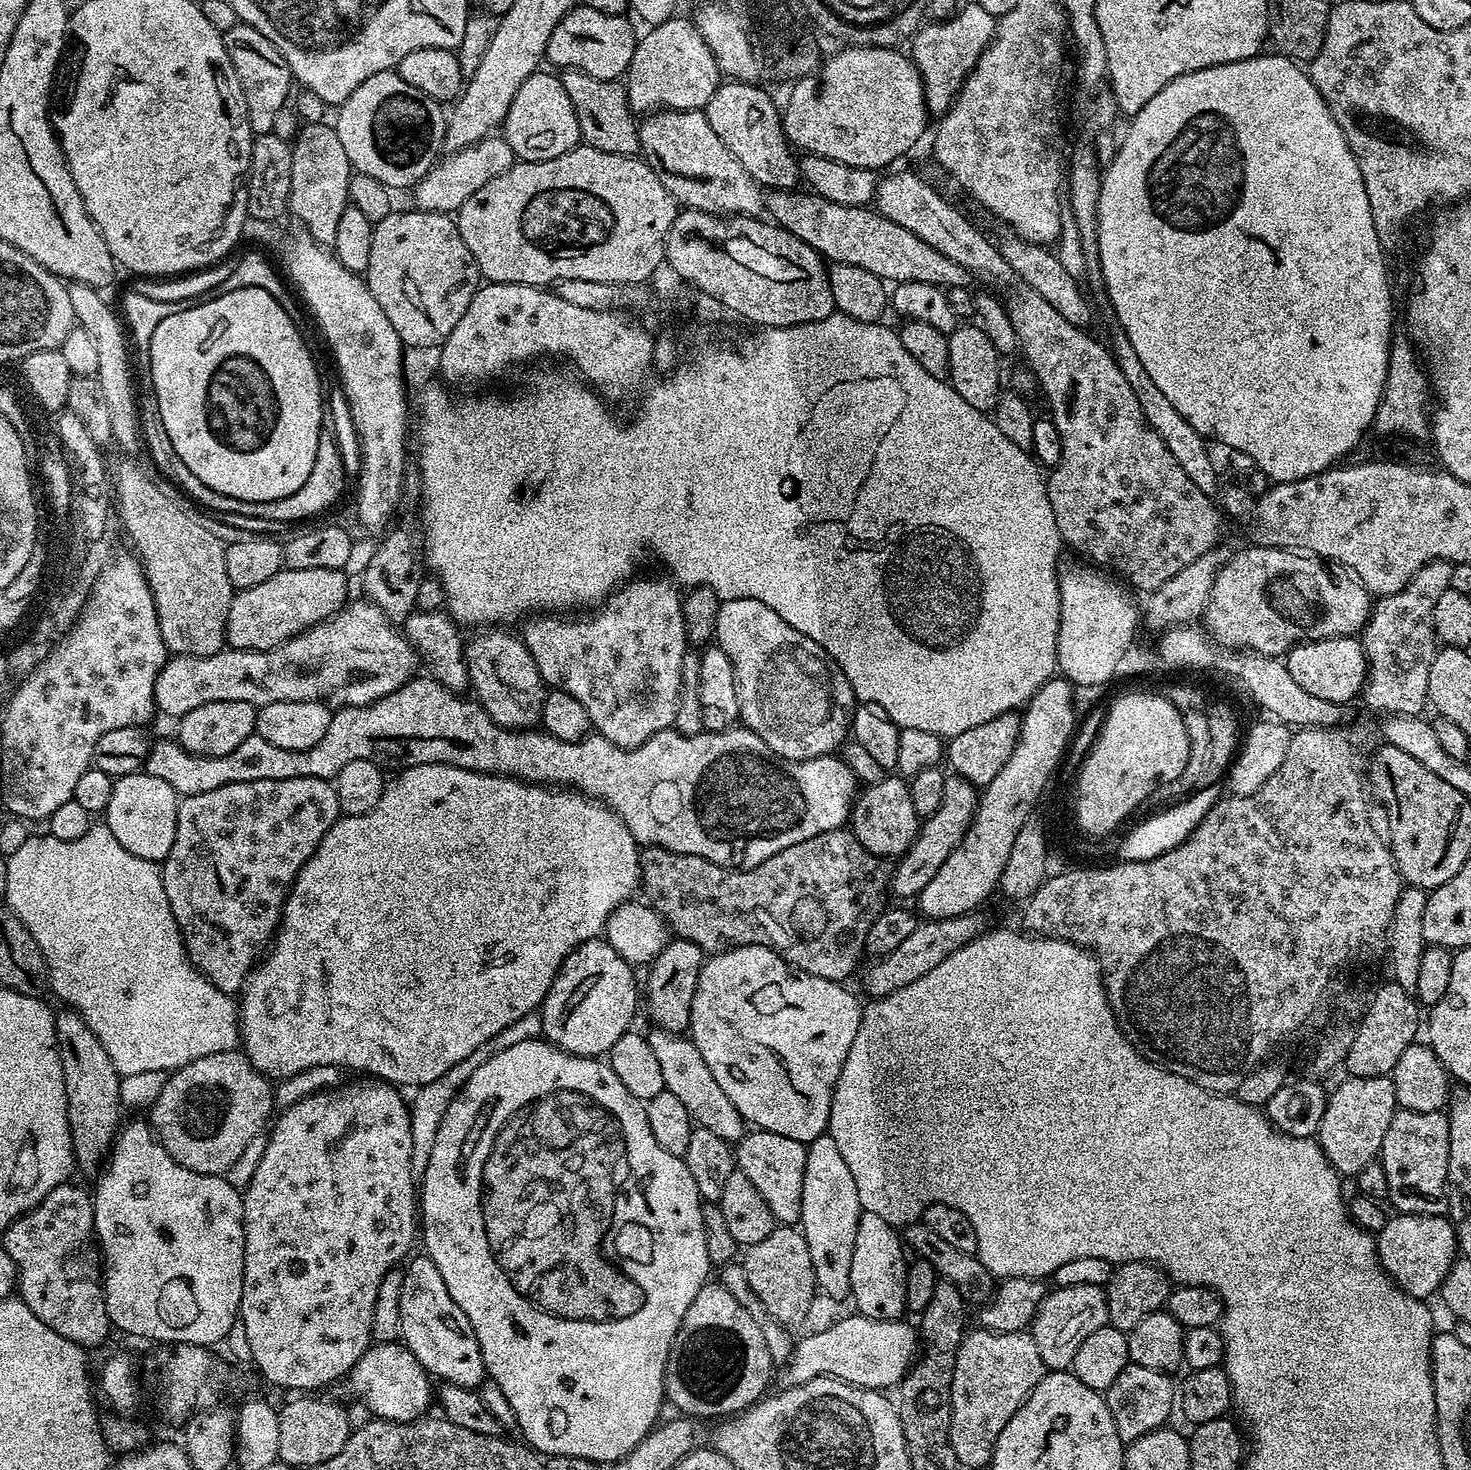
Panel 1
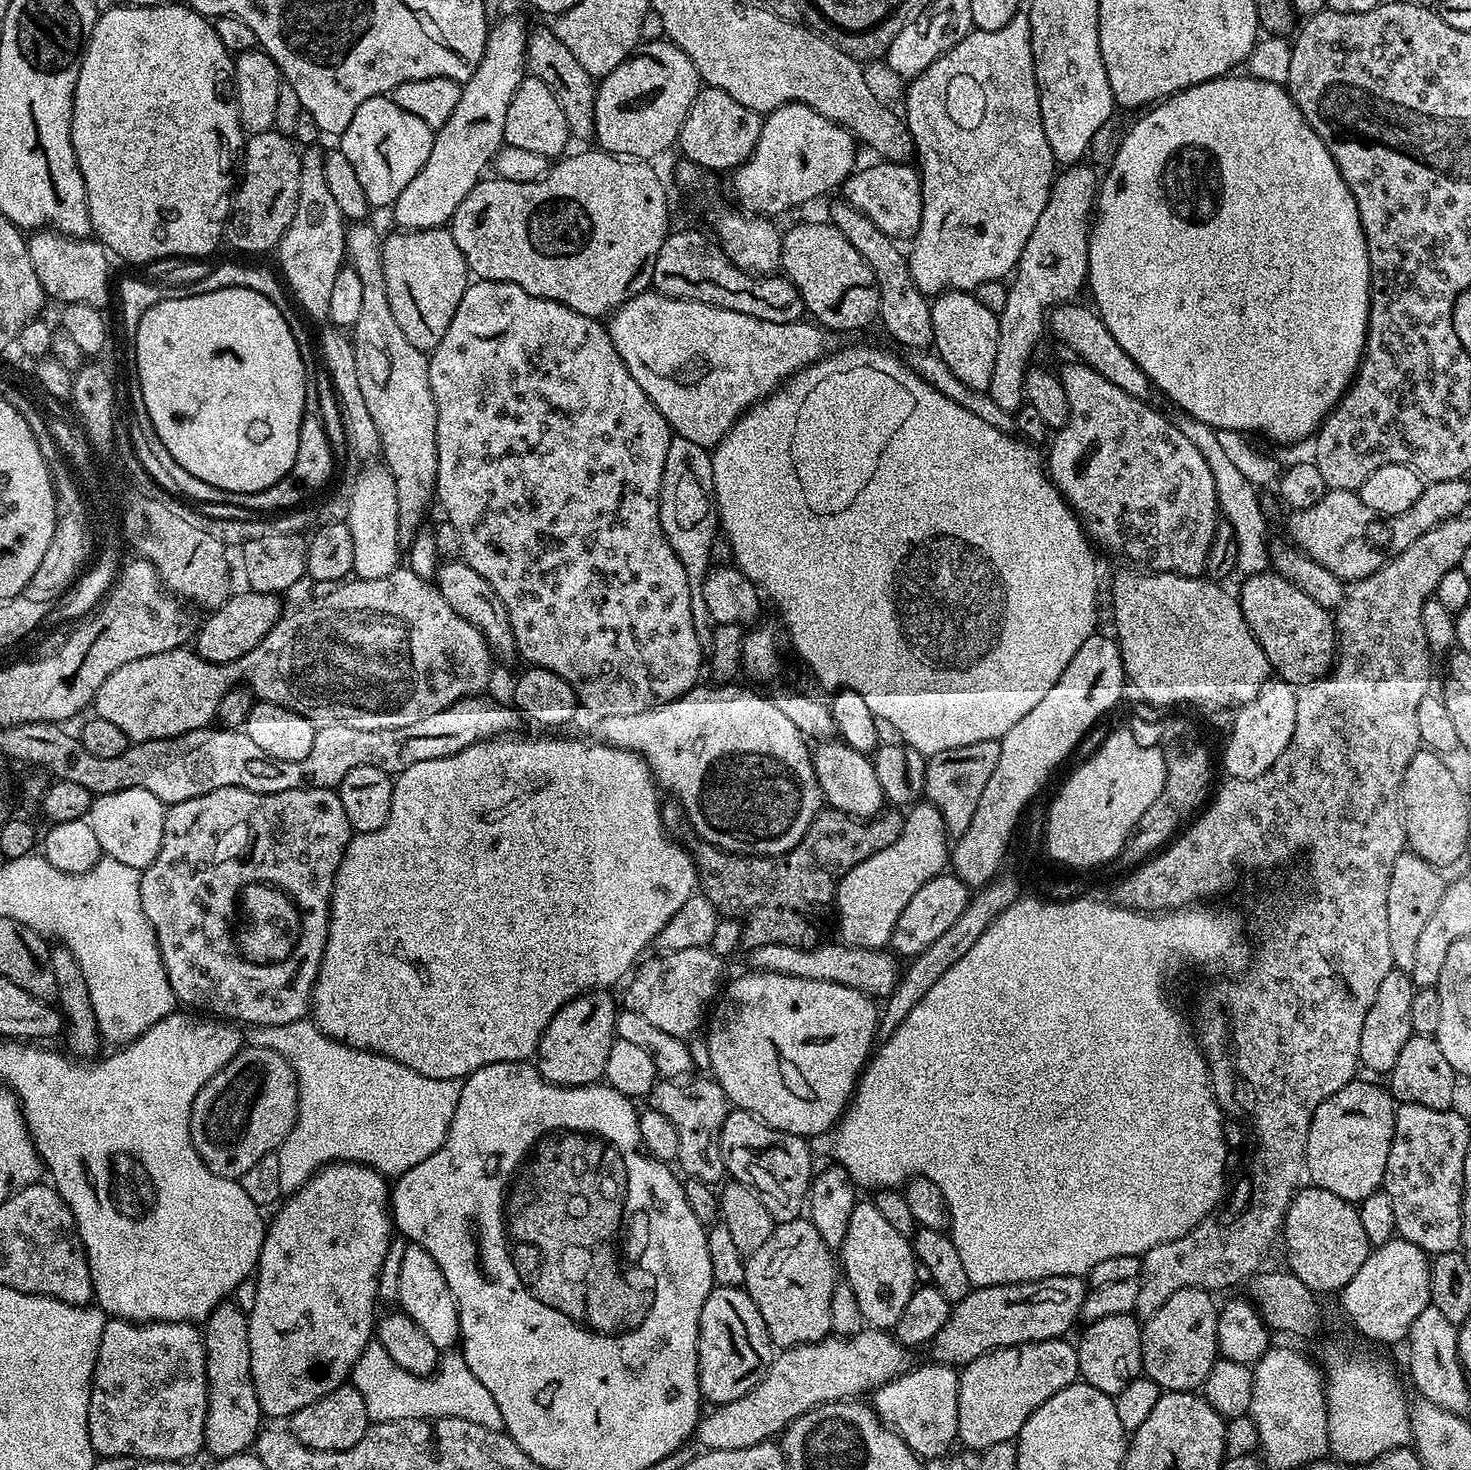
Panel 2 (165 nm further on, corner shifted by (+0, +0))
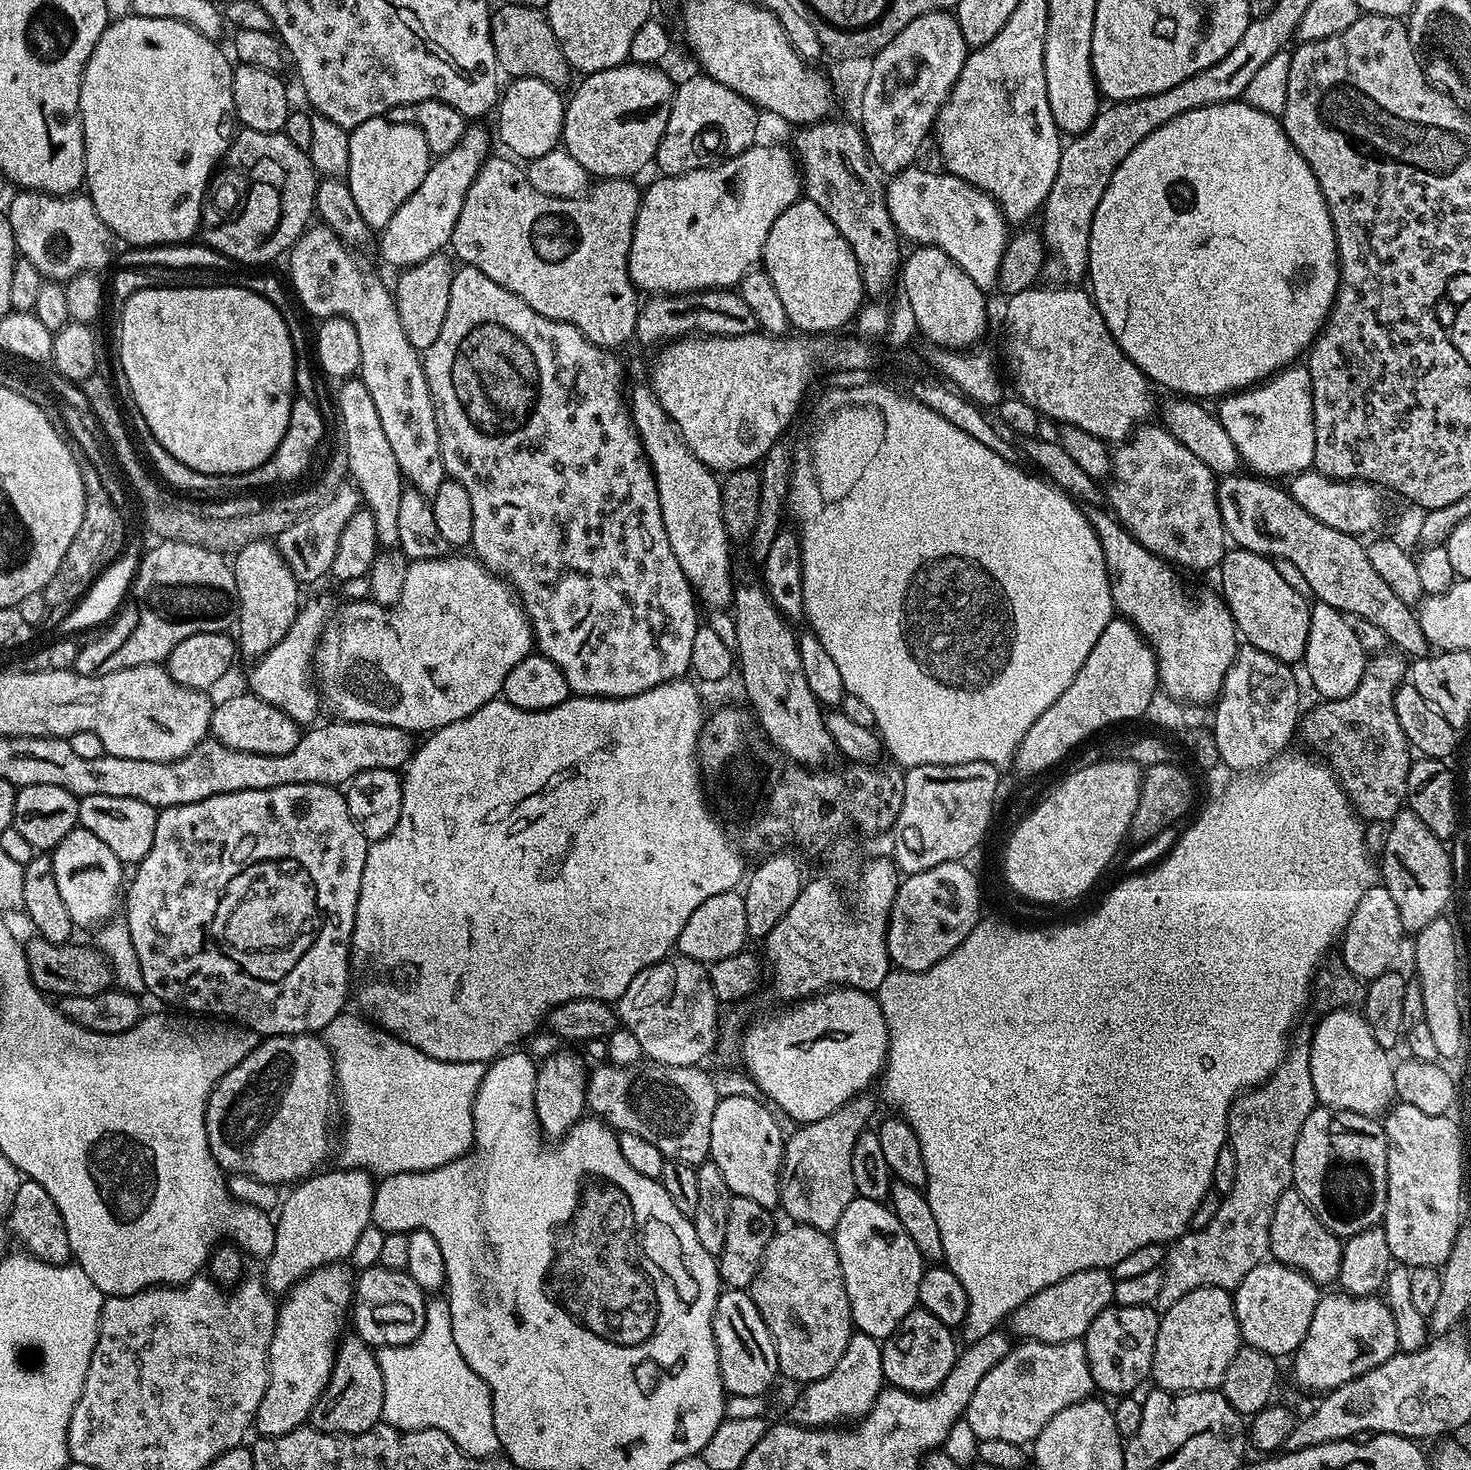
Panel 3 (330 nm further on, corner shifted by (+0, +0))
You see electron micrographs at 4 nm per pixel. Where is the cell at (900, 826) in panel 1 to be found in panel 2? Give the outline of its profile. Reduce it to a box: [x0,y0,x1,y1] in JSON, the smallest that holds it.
[812,739,885,818]

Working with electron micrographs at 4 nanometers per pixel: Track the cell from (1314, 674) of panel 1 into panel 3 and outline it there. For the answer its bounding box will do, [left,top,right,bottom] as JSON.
[1219,546,1311,666]

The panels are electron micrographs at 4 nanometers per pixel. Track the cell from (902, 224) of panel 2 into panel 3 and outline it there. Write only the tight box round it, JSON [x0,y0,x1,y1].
[884,167,1010,289]

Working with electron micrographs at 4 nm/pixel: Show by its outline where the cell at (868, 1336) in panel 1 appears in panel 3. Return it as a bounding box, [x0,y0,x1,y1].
[1010,1269,1116,1344]

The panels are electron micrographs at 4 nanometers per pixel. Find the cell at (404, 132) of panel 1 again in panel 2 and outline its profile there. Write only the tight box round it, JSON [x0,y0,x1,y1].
[338,94,434,209]

